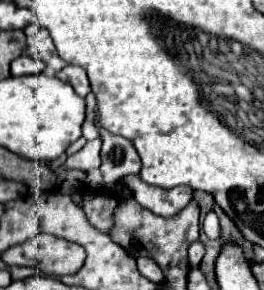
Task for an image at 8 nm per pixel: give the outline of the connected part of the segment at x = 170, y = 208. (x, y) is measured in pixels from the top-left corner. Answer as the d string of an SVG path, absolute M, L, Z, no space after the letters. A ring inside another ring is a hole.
M137 176L125 178L127 186L131 186L133 190L133 198L139 200L141 206L145 206L147 210L153 210L157 216L163 218L173 218L177 216L183 206L187 206L191 202L193 190L189 186L175 186L169 190L163 190L159 186L147 186L145 182L139 182Z

